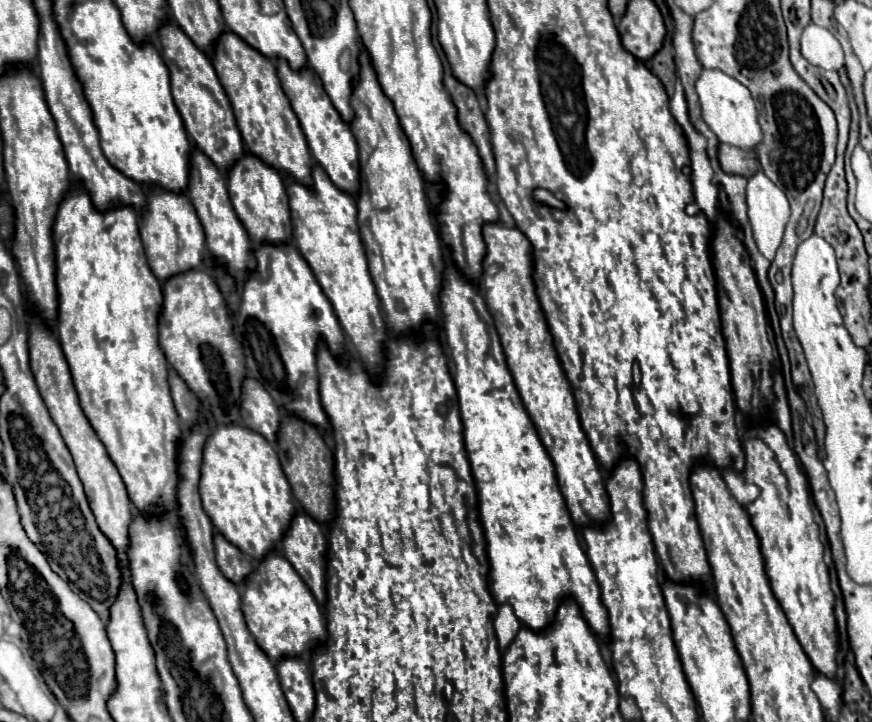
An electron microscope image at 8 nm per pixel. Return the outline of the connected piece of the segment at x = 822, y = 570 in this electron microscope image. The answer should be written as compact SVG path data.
M762 424L756 428L752 426L748 432L744 432L744 452L746 452L744 478L760 488L760 496L750 506L746 506L746 512L760 538L760 548L762 548L764 562L766 562L766 574L770 578L774 596L778 598L784 614L788 616L788 622L792 624L794 634L798 636L798 642L808 654L812 666L826 678L838 680L838 658L836 656L838 656L840 636L838 636L838 624L836 624L836 614L834 614L836 596L830 588L830 574L824 562L824 546L818 536L820 528L814 520L812 506L808 500L806 476L798 470L798 458L788 448L786 438L776 424Z

